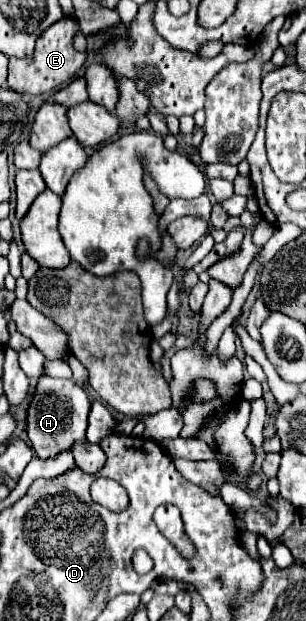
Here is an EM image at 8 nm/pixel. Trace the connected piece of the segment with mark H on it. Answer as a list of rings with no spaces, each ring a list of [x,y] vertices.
[[[41,377],[27,409],[27,437],[35,455],[41,459],[49,459],[59,455],[61,451],[71,451],[77,441],[85,441],[89,409],[91,401],[85,389],[75,381]]]

